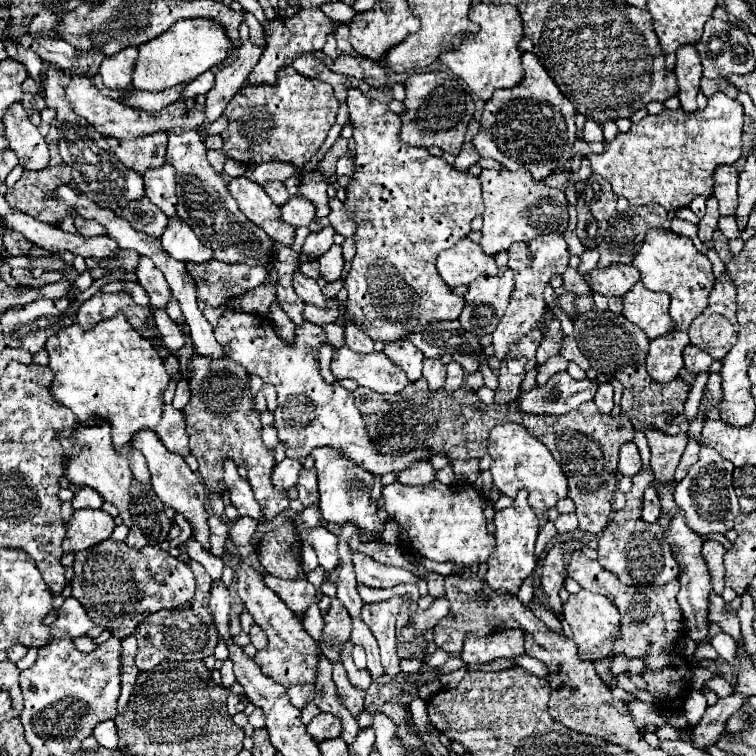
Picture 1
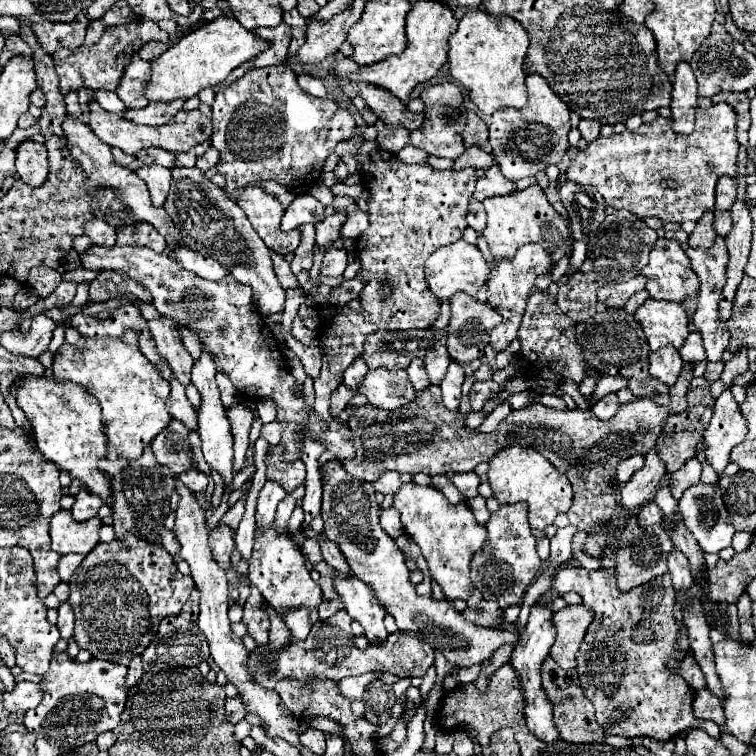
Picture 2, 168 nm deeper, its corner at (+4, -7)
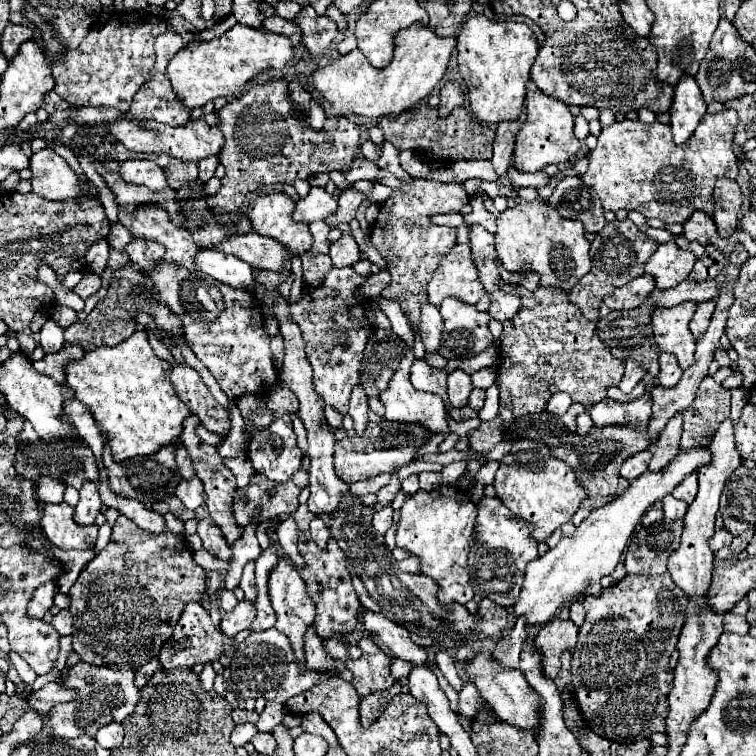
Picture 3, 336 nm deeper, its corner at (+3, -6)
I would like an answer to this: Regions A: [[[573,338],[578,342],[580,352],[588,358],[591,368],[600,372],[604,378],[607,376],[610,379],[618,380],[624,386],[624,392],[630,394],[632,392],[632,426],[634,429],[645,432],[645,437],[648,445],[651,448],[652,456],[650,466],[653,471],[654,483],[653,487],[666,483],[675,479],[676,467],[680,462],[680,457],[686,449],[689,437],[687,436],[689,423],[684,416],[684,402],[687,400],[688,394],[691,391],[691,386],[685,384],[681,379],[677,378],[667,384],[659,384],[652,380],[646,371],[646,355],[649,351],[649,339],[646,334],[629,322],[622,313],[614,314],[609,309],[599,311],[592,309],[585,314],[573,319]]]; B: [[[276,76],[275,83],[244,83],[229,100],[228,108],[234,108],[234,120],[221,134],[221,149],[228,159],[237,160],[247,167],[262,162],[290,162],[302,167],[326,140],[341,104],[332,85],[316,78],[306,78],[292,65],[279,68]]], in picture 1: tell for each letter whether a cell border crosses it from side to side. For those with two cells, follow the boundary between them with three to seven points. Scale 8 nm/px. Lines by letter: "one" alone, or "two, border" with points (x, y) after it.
A: two, border (644, 431), (648, 426), (652, 426), (666, 434), (674, 434), (681, 431), (685, 433)
B: one

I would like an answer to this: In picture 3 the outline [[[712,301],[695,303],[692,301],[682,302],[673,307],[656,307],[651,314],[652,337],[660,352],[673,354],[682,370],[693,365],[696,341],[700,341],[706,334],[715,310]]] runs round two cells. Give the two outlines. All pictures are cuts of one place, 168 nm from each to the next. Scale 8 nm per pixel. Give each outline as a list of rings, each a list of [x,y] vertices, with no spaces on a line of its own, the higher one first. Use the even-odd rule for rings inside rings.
[[[692,301],[682,302],[673,307],[656,307],[651,314],[652,337],[660,352],[673,354],[682,370],[693,365],[696,341],[691,335],[690,323],[697,308],[697,303]]]
[[[712,301],[697,303],[697,308],[690,323],[691,335],[695,341],[700,341],[706,334],[711,323],[711,318],[715,310],[715,303]]]

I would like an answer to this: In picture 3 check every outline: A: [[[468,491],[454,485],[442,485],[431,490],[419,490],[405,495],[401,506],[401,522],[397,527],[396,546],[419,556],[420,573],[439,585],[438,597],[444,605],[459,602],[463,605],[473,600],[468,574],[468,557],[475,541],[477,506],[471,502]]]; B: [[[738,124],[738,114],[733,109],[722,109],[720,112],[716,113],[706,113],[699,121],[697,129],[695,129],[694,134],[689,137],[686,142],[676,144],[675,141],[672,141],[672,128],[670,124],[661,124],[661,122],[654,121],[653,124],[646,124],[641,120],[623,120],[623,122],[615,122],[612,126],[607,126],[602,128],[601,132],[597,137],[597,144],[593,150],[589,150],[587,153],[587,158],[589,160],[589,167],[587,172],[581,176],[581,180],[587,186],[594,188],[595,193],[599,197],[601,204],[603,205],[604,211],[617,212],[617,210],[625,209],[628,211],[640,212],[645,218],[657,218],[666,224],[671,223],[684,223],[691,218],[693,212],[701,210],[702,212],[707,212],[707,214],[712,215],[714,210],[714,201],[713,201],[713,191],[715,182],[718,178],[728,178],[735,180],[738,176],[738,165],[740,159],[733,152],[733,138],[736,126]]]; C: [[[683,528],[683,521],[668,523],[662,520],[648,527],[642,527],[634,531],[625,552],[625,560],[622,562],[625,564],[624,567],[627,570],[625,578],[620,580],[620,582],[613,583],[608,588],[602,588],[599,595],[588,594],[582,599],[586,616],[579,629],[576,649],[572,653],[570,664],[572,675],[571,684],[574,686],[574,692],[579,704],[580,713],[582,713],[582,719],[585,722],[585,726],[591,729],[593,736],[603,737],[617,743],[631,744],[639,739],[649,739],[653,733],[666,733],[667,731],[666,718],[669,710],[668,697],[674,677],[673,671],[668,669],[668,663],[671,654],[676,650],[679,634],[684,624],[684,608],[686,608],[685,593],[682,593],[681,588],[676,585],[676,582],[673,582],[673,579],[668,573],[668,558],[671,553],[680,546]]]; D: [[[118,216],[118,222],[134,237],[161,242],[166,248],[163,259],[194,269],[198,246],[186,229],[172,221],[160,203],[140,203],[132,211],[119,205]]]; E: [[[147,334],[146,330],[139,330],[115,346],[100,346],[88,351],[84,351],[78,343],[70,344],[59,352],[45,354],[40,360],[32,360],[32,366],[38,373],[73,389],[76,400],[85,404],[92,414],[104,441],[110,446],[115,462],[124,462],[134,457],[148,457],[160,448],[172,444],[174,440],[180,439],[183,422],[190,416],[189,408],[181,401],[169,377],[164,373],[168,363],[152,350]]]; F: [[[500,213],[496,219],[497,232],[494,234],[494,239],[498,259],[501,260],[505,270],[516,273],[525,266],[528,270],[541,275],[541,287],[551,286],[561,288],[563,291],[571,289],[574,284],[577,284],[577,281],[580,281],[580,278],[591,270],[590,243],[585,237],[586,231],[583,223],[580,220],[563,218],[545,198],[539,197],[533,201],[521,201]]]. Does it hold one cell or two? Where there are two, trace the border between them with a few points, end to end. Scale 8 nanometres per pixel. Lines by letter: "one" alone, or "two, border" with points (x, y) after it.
A: one
B: one
C: two, border (667, 572), (664, 571), (649, 577), (633, 574), (627, 575)
D: one
E: two, border (84, 351), (80, 357), (71, 359), (64, 366), (63, 375), (66, 384)
F: one

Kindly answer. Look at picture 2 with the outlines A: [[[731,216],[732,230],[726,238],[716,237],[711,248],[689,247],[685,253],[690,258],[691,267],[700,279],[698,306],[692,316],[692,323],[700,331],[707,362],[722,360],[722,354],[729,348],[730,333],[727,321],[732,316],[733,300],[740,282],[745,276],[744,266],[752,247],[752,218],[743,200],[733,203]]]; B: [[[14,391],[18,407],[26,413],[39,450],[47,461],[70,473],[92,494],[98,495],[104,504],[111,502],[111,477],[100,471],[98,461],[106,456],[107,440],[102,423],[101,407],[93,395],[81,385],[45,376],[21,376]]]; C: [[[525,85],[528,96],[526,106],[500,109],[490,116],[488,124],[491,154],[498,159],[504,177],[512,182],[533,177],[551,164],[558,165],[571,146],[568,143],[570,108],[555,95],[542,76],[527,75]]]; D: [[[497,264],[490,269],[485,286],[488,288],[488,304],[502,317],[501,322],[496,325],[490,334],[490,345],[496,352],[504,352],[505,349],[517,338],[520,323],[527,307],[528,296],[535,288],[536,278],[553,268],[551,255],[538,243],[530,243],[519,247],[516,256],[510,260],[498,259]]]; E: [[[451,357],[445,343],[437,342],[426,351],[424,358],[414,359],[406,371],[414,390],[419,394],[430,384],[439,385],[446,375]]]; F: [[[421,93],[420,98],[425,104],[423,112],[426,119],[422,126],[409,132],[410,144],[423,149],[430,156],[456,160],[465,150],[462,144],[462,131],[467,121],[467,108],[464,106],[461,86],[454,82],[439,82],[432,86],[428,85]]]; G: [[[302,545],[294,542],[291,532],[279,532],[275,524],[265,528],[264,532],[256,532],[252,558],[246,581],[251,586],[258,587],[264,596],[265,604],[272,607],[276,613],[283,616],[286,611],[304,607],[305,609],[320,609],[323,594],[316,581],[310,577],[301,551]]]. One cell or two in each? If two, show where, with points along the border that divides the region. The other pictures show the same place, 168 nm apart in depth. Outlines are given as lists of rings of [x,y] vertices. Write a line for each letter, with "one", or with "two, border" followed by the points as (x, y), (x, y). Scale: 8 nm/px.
A: two, border (725, 238), (728, 258), (723, 289), (717, 306), (718, 316), (726, 322)
B: one
C: one
D: one
E: two, border (423, 358), (424, 370), (431, 383)
F: one
G: one

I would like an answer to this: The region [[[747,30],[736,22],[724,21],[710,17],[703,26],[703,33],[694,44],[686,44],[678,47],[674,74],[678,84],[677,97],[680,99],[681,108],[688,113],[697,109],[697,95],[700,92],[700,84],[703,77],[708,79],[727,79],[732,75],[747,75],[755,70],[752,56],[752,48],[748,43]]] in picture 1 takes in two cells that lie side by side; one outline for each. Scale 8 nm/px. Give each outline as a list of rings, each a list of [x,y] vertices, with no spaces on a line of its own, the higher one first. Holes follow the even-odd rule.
[[[710,17],[704,23],[702,36],[696,42],[696,48],[700,54],[703,67],[703,77],[708,79],[727,79],[727,76],[747,75],[755,70],[755,59],[752,56],[752,48],[750,48],[746,33],[746,28],[736,20],[724,21]]]
[[[696,43],[678,47],[674,74],[678,84],[677,97],[680,99],[681,108],[688,113],[697,109],[697,95],[703,78],[703,67]]]

